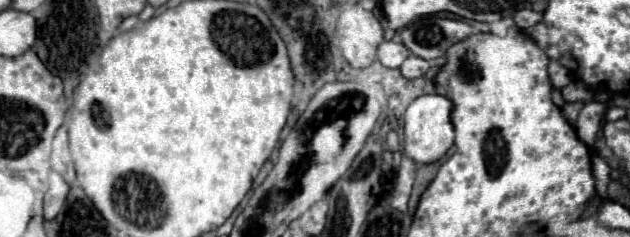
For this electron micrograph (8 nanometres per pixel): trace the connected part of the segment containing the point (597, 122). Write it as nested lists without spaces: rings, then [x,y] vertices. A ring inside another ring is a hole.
[[[596,100],[586,102],[580,116],[578,116],[578,120],[576,120],[576,124],[574,124],[580,140],[586,142],[588,146],[592,146],[596,142],[596,134],[598,134],[600,126],[602,126],[604,112],[606,112],[604,102],[596,102]]]

